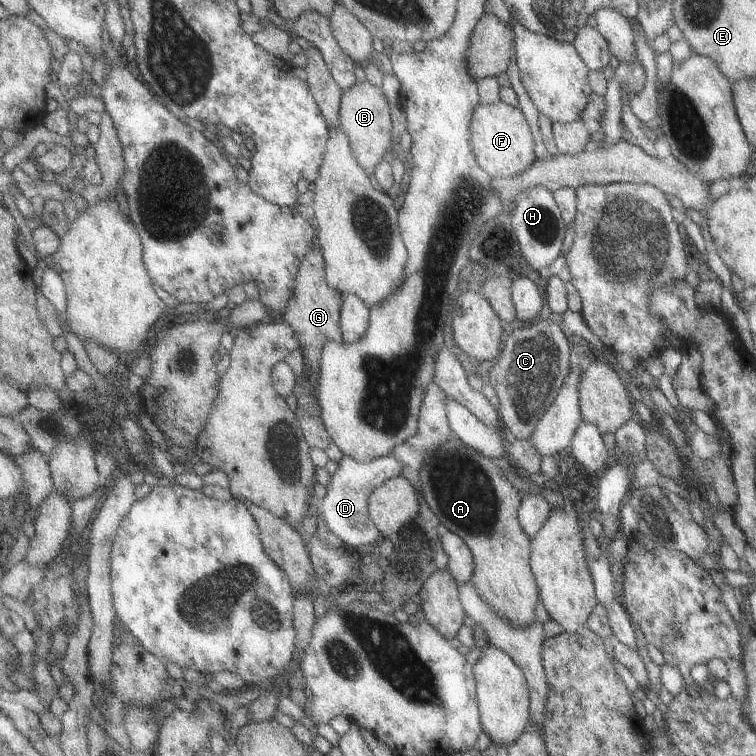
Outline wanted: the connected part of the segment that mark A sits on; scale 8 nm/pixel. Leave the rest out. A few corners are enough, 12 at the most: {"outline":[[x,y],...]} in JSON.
{"outline":[[456,435],[423,496],[471,550],[478,596],[515,627],[540,601],[522,496]]}

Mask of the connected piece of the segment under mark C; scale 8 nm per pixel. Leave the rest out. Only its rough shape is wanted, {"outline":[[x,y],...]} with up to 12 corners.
{"outline":[[552,320],[517,324],[488,380],[510,439],[529,439],[571,368]]}

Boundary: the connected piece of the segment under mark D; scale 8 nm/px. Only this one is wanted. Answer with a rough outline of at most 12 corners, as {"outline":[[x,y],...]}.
{"outline":[[344,456],[320,504],[352,549],[380,543],[370,497],[406,465]]}

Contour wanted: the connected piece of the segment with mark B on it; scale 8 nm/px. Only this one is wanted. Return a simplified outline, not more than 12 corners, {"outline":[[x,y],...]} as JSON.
{"outline":[[368,80],[345,92],[341,127],[368,174],[393,150],[390,100]]}

